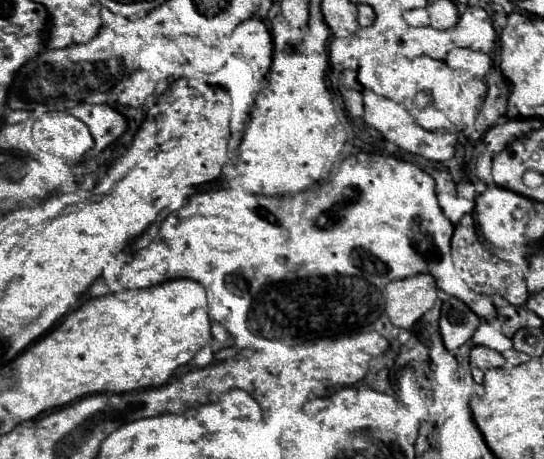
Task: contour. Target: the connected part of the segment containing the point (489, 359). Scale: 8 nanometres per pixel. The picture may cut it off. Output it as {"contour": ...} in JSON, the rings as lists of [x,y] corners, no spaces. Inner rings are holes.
{"contour":[[[477,345],[477,347],[471,349],[469,359],[471,359],[471,365],[473,367],[479,367],[483,371],[505,365],[505,357],[501,353],[493,351],[493,349],[487,349],[487,347],[481,347],[481,345]]]}

